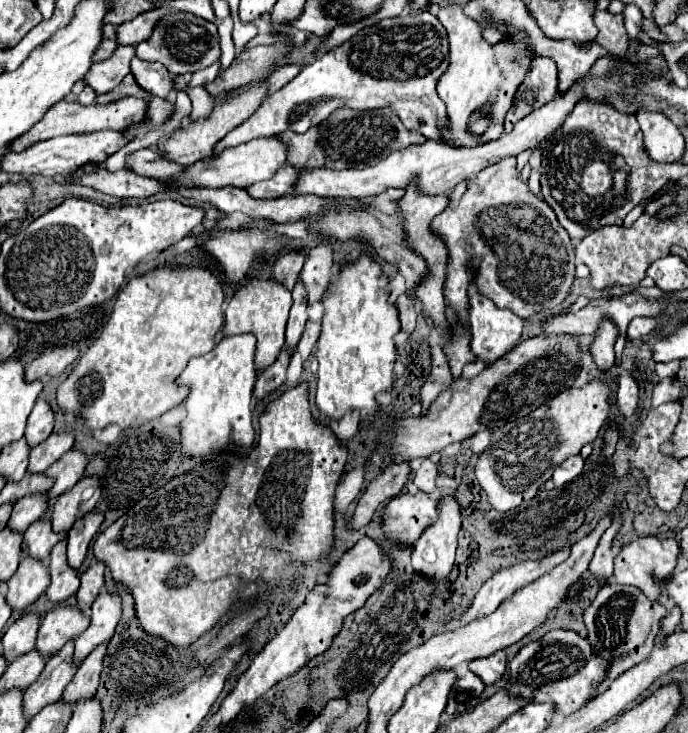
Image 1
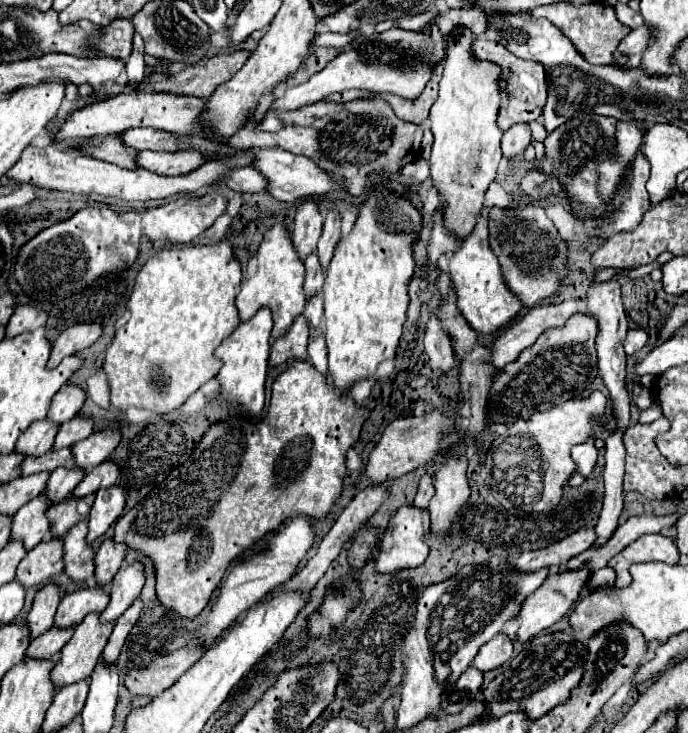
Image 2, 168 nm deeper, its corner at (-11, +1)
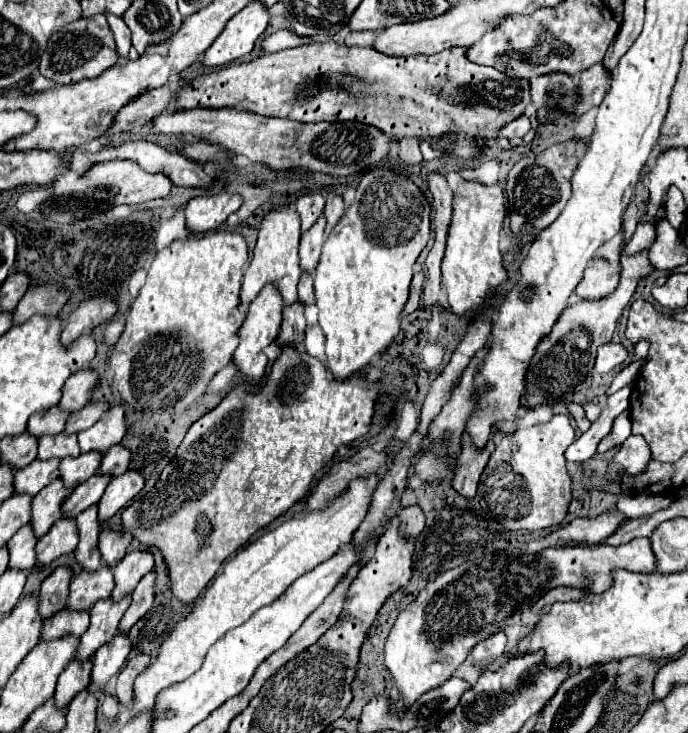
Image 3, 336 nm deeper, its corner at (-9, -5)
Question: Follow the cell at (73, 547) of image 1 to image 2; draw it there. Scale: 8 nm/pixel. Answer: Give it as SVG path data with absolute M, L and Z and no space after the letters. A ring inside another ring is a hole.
M113 487L113 489L99 489L95 493L95 503L91 507L89 515L89 535L87 543L93 545L105 531L123 515L125 507L125 489Z

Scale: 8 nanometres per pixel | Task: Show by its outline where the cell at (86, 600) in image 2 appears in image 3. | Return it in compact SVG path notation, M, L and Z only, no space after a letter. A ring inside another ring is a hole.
M101 563L95 571L81 571L71 581L71 593L67 607L69 609L91 609L99 599L111 597L113 591L113 573L109 565Z

